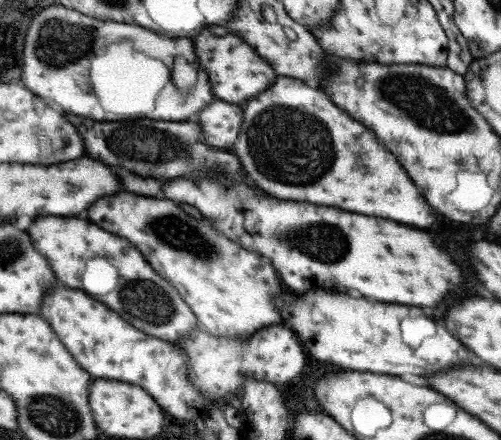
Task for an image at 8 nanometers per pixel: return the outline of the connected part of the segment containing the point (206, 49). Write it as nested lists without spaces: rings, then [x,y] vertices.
[[[199,34],[191,39],[196,62],[200,65],[201,70],[205,70],[209,78],[211,94],[215,99],[240,104],[269,88],[271,82],[275,80],[271,66],[263,58],[259,58],[253,49],[237,35],[204,37]]]

